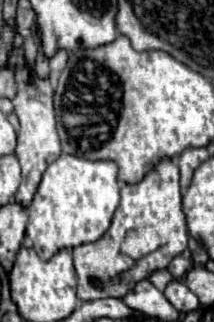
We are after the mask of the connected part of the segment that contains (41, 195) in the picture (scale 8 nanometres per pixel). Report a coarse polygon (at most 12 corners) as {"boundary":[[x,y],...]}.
{"boundary":[[60,155],[28,207],[44,261],[94,243],[120,201],[114,161]]}

